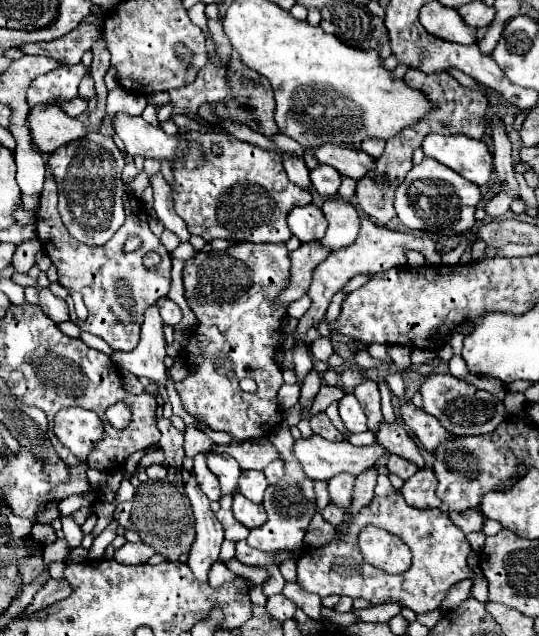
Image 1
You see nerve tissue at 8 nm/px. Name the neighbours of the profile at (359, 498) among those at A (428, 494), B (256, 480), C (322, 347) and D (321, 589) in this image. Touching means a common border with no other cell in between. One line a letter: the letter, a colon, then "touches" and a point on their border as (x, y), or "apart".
A: apart
B: apart
C: apart
D: touches (362, 507)

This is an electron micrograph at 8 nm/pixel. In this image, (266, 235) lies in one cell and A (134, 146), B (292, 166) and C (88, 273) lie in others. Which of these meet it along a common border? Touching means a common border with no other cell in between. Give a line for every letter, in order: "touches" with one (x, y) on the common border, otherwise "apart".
A: touches (186, 140)
B: touches (287, 175)
C: apart

